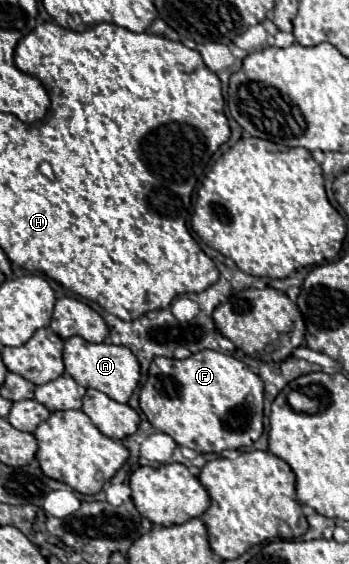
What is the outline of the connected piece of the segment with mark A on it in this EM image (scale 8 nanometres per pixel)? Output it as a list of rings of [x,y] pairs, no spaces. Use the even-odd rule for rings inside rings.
[[[72,336],[64,342],[64,366],[66,366],[66,372],[80,386],[96,388],[122,404],[128,402],[130,394],[140,382],[140,364],[136,362],[136,356],[126,346],[116,346],[116,344],[106,344],[106,342],[92,344],[80,336]]]

